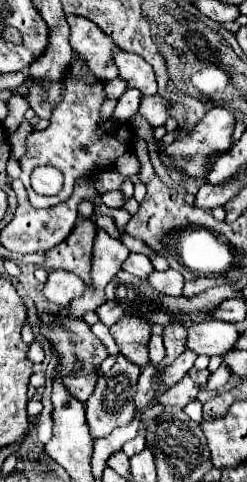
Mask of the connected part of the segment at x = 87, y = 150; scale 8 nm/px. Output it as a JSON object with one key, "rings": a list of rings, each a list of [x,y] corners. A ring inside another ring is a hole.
{"rings":[[[73,58],[69,64],[69,72],[63,78],[63,98],[53,110],[49,118],[49,128],[43,132],[33,132],[27,138],[27,150],[23,158],[19,160],[21,164],[21,182],[27,188],[29,202],[33,208],[51,208],[61,202],[67,202],[75,190],[75,184],[81,178],[89,178],[97,172],[111,170],[117,162],[119,156],[131,150],[133,144],[133,132],[127,122],[121,120],[105,120],[101,116],[101,106],[107,100],[105,94],[105,82],[101,82],[87,66],[83,58]],[[35,166],[55,166],[63,172],[65,184],[63,190],[55,196],[41,196],[33,192],[29,184],[29,176]]]}

